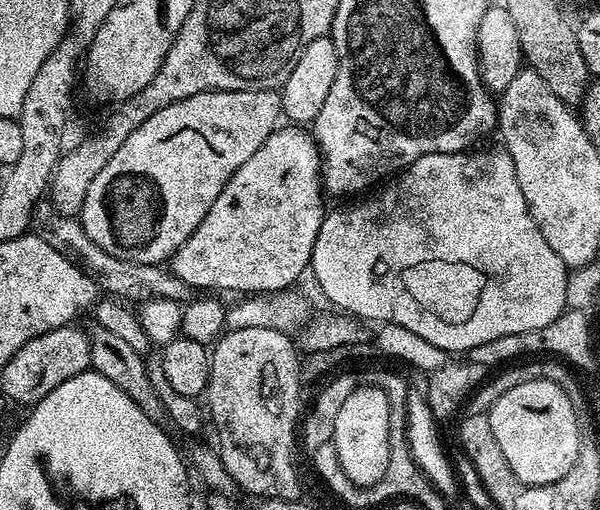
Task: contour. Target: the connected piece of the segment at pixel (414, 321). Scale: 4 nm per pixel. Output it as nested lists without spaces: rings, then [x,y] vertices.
[[[498,147],[491,148],[488,152],[468,150],[449,154],[425,154],[383,186],[388,188],[380,187],[356,199],[359,201],[349,205],[348,208],[339,208],[336,212],[328,211],[324,215],[321,230],[317,234],[317,242],[313,246],[309,272],[310,275],[315,275],[320,290],[327,295],[331,306],[340,313],[350,314],[364,322],[379,320],[378,322],[383,324],[405,326],[405,330],[413,330],[413,334],[425,338],[425,342],[433,342],[433,346],[443,349],[448,354],[454,352],[465,354],[470,348],[481,346],[481,342],[493,342],[502,336],[535,334],[558,318],[567,308],[565,282],[569,269],[561,262],[561,258],[557,258],[557,254],[553,254],[553,246],[545,242],[537,222],[533,222],[529,206],[525,202],[525,194],[521,194],[521,186],[517,186],[513,158],[509,158],[506,147]]]

